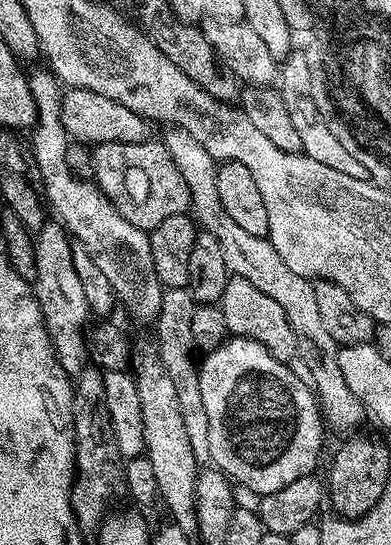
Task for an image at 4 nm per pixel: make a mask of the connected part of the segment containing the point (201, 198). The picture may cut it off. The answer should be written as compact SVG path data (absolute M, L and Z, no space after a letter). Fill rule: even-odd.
M167 129L164 132L161 142L172 155L191 194L190 210L201 224L202 230L213 233L213 237L217 237L217 241L221 244L221 253L225 253L228 272L237 277L245 277L245 281L253 281L253 285L257 285L261 293L273 297L273 301L277 301L277 305L285 309L285 317L289 317L289 326L293 328L293 337L297 337L298 358L303 359L302 370L318 398L326 426L330 430L332 427L333 430L340 431L340 436L343 437L358 432L362 428L359 426L365 423L365 412L361 401L357 401L349 385L345 385L345 377L337 366L340 344L335 343L333 337L329 337L324 323L321 322L319 306L313 294L314 282L293 273L293 269L289 269L289 265L281 261L281 253L273 249L270 239L241 229L241 225L237 225L237 221L233 221L233 217L225 213L221 205L221 197L217 197L215 180L219 172L217 160L209 153L205 153L205 149L197 145L197 141L189 137L189 133L178 129Z

